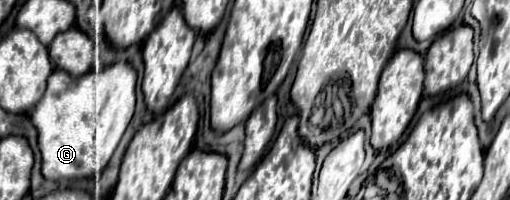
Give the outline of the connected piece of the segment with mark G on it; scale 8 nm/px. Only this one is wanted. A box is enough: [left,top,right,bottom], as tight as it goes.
[30,62,136,182]

